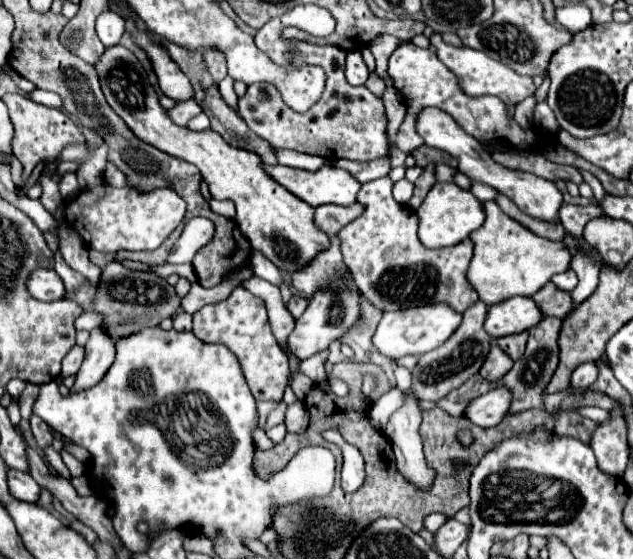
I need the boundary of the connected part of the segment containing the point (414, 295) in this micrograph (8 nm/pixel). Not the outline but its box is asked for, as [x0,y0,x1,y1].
[338,177,478,313]

